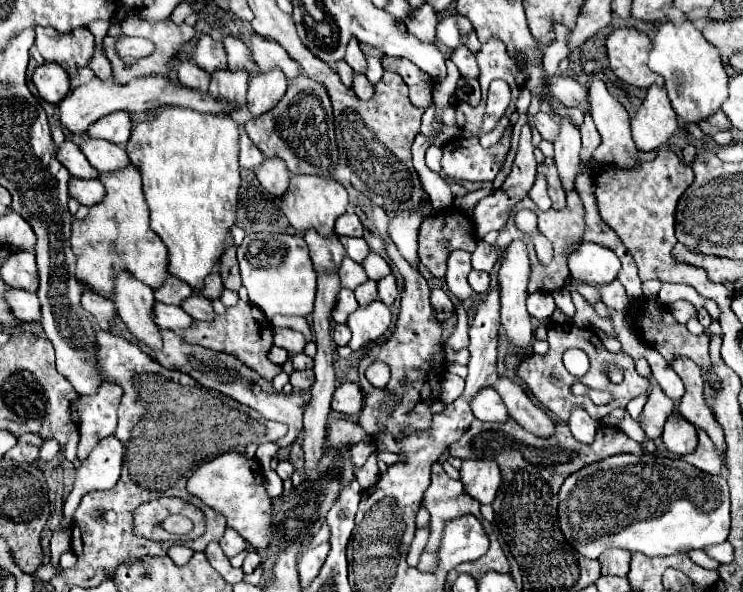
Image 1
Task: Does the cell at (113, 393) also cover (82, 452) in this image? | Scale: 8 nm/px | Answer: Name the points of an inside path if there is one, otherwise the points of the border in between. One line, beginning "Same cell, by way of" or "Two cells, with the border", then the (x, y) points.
Same cell, by way of (94, 403)

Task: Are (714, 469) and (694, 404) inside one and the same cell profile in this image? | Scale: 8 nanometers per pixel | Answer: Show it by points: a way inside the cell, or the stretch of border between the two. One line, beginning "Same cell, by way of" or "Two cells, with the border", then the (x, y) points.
Two cells, with the border (698, 428), (703, 429), (707, 433), (711, 441), (713, 441), (716, 450), (720, 453), (721, 459), (724, 460)

